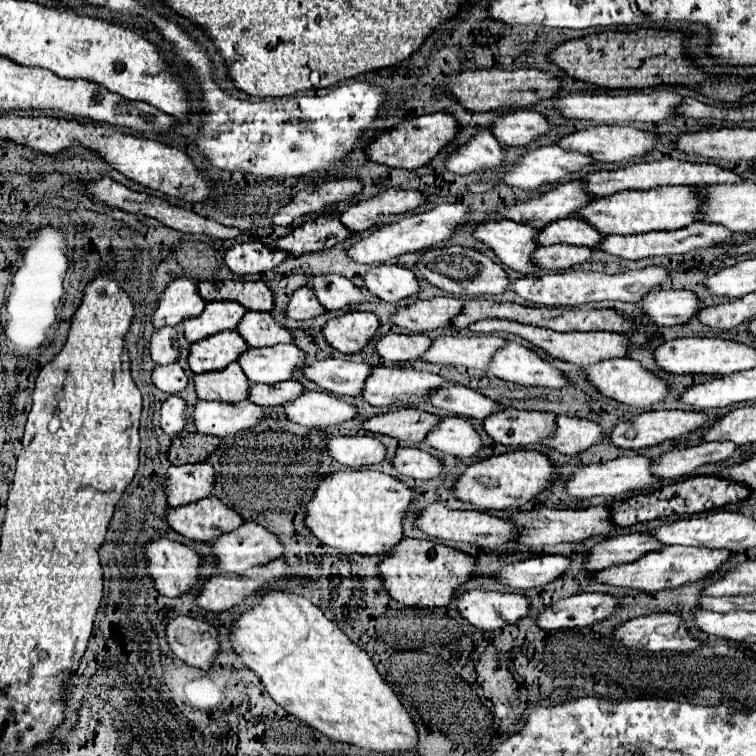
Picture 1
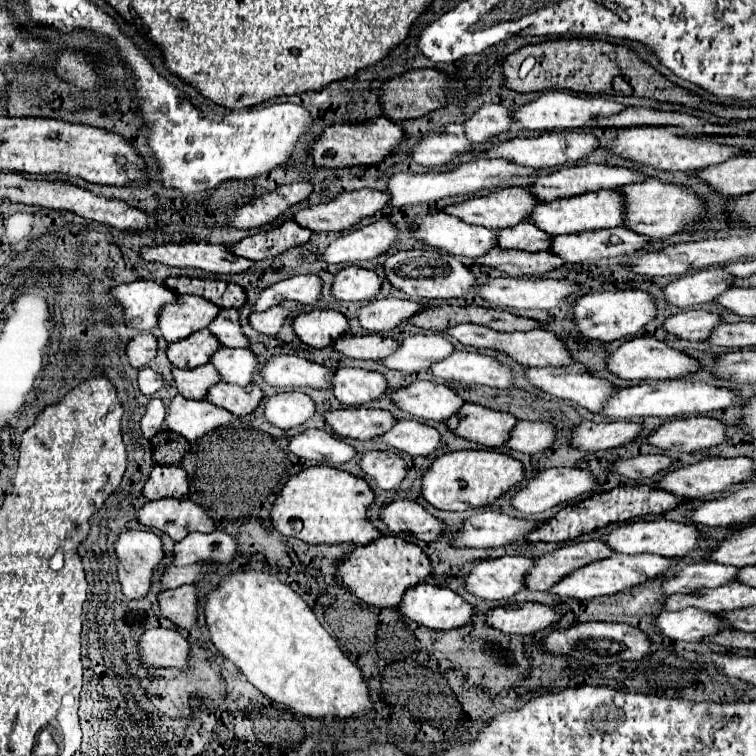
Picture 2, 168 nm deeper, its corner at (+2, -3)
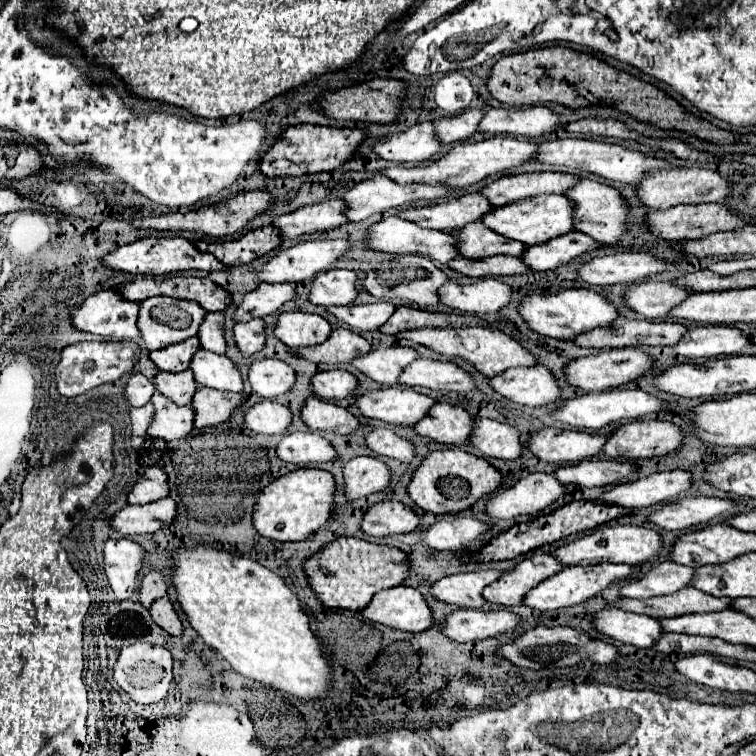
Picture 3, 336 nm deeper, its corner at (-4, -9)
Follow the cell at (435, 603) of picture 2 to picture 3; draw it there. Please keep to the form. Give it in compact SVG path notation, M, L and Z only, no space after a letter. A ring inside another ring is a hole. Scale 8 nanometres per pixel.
M395 586L379 590L361 610L361 616L389 628L405 632L423 632L433 626L431 610L417 588Z

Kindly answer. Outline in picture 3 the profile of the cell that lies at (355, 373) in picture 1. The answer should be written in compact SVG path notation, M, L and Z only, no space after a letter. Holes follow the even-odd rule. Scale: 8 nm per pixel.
M281 360L253 362L249 366L247 378L249 378L253 392L259 394L261 398L269 398L269 400L289 392L289 388L295 384L293 368Z

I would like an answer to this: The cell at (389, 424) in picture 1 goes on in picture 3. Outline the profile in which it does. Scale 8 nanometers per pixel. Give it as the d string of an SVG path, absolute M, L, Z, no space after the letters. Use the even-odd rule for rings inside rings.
M315 396L303 402L301 422L307 424L311 430L327 430L335 434L351 434L359 428L359 422L351 412Z

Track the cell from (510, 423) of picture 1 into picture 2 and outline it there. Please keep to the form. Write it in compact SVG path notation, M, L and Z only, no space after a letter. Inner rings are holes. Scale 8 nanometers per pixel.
M465 404L457 416L447 420L447 426L457 436L463 436L471 442L489 448L501 448L505 446L505 440L509 440L509 432L513 432L513 424L517 422L519 420L509 412Z

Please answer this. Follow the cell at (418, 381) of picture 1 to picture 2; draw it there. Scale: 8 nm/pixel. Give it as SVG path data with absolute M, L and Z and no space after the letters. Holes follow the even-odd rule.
M339 368L333 378L333 394L343 406L361 406L387 394L387 380L381 372Z

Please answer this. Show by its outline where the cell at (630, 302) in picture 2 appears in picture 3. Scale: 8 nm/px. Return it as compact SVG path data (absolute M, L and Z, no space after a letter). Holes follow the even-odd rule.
M563 290L557 294L547 294L547 296L539 296L539 294L527 294L521 298L521 304L517 308L517 312L521 314L523 322L539 334L555 334L555 338L575 338L581 332L587 332L591 328L597 326L611 326L611 322L619 316L617 310L613 308L613 304L609 304L605 298L601 298L597 292L593 290Z

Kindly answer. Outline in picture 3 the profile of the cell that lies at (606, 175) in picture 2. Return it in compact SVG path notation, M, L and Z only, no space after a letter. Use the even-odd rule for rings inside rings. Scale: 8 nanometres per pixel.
M521 172L503 176L479 192L491 202L491 206L503 206L507 202L517 202L519 198L531 198L537 194L563 194L575 182L579 182L577 176L561 172Z

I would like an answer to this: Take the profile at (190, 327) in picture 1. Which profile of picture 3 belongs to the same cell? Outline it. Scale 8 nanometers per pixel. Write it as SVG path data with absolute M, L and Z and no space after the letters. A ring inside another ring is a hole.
M169 296L147 298L147 300L139 302L139 318L137 318L137 326L139 326L139 334L143 338L143 346L147 350L159 350L159 348L165 348L167 344L183 342L191 336L197 336L199 324L203 322L203 316L205 316L203 308L197 306L195 302L177 300L177 298L169 298Z

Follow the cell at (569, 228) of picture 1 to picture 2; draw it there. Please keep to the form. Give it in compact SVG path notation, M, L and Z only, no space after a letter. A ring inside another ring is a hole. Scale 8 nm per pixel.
M521 222L513 228L503 228L497 232L497 244L499 248L515 248L515 250L529 250L529 252L541 252L549 250L553 236L545 236L541 228L529 222Z

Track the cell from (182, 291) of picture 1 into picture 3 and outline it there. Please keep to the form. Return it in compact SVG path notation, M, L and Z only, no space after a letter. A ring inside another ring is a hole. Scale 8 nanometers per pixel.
M113 290L91 294L83 304L71 308L71 326L81 332L107 336L113 340L135 340L139 304L121 298Z

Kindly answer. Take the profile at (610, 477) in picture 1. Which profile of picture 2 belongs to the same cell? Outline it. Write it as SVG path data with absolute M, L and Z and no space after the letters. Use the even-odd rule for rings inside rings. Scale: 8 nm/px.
M549 468L539 472L525 488L521 488L513 498L511 504L521 510L525 516L539 514L545 510L551 510L559 502L573 502L575 498L585 498L593 494L593 488L599 484L599 480L589 472L581 468Z

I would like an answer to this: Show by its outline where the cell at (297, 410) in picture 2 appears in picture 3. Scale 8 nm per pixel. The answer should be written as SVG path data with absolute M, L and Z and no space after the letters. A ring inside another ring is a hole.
M261 400L245 410L243 424L257 434L283 434L291 424L291 412L279 402Z

